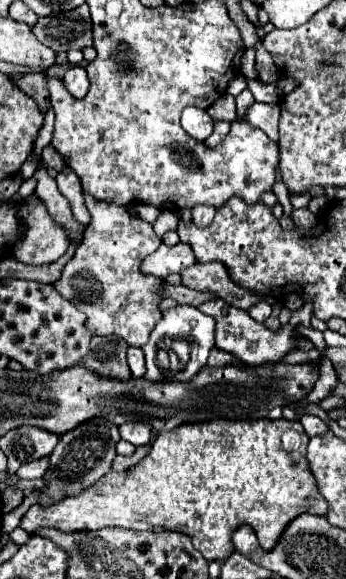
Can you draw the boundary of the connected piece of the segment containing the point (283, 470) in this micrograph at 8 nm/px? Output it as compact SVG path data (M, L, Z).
M214 419L208 423L180 425L180 429L174 429L170 433L158 433L148 455L128 471L110 471L80 495L66 497L64 501L58 501L50 507L34 505L22 517L18 527L22 527L28 535L34 535L42 527L52 527L62 533L96 531L104 527L120 527L132 531L178 531L192 539L194 547L204 555L206 561L222 563L234 551L232 533L236 531L236 527L250 525L260 541L260 547L264 547L264 551L272 551L294 517L302 513L324 515L324 511L328 511L328 505L316 491L316 481L308 471L308 463L304 463L306 443L302 443L301 435L304 435L304 429L300 427L300 423L286 419Z

